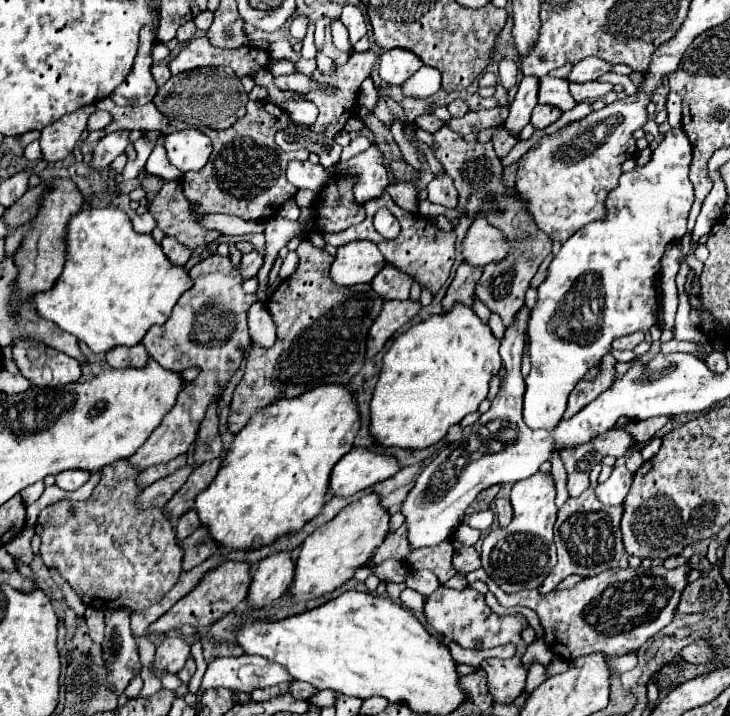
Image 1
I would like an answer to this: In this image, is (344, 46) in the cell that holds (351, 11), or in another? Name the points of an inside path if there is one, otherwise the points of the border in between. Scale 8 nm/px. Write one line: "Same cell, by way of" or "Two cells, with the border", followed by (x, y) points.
Two cells, with the border (339, 18), (341, 22), (343, 22), (343, 26), (345, 26), (345, 28), (347, 28), (347, 30), (349, 31), (349, 40), (353, 45)

